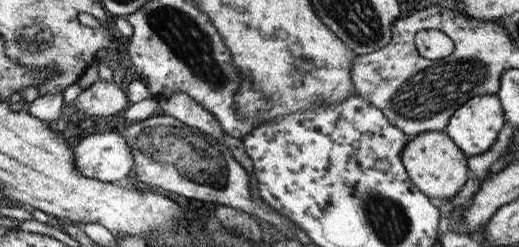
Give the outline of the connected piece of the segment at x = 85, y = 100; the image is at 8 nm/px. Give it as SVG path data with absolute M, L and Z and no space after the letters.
M99 77L93 85L81 91L74 102L74 108L63 103L63 117L61 118L69 119L71 117L76 121L78 119L77 111L95 116L114 116L127 109L127 105L129 105L127 101L130 99L127 97L125 88L119 87L115 79L105 83Z

